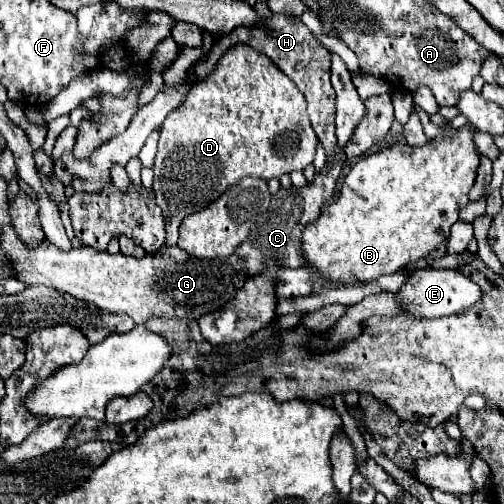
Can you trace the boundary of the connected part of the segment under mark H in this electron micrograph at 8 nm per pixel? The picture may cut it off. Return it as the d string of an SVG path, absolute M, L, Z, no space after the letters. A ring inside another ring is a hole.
M272 15L272 17L262 17L262 21L258 23L258 27L246 29L246 27L236 27L230 35L218 37L214 47L206 53L206 61L198 63L194 67L194 79L202 81L216 65L216 61L224 55L224 51L236 43L246 43L250 47L254 47L256 51L264 53L266 57L270 57L288 77L294 79L294 83L298 85L298 89L302 91L302 95L308 101L308 117L312 123L312 129L318 137L318 141L324 145L326 149L326 157L328 161L332 161L332 153L336 147L336 129L334 129L334 91L330 85L330 51L314 39L312 31L298 19L298 17L286 17L286 15Z

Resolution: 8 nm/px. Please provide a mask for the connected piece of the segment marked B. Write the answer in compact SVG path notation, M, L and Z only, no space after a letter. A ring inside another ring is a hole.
M464 125L450 139L434 139L424 147L398 143L354 163L338 199L304 229L304 267L316 269L328 283L368 283L440 249L460 209L468 205L468 191L476 179L474 131L472 125Z

